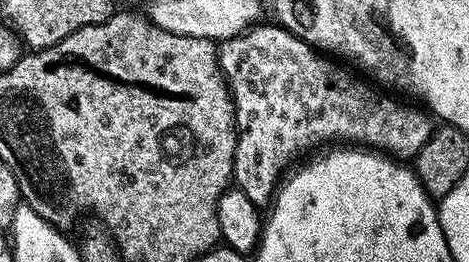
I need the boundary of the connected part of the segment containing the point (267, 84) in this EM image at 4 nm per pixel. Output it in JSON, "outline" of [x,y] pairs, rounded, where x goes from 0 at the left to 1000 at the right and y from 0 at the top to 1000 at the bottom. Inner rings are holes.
{"outline":[[[586,84],[544,95],[522,126],[471,156],[463,214],[478,298],[486,309],[501,420],[505,504],[495,687],[552,794],[565,790],[586,752],[601,660],[638,580],[657,580],[674,561],[680,569],[701,542],[740,542],[870,618],[893,588],[925,492],[923,447],[902,408],[885,393],[859,397],[836,370],[842,363],[795,328],[783,302],[776,309],[748,290],[731,260],[731,240],[701,221]]]}

